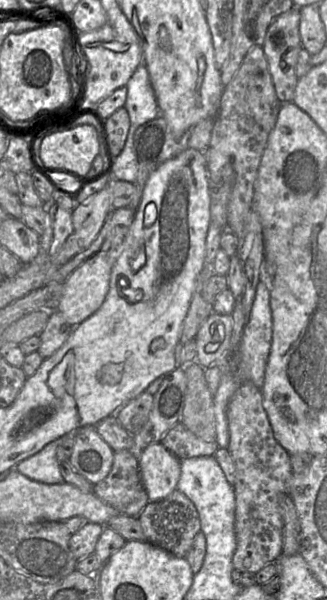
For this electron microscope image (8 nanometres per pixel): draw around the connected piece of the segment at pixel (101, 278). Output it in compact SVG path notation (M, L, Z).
M99 252L77 267L65 280L57 309L76 327L102 305L108 290L113 252Z

